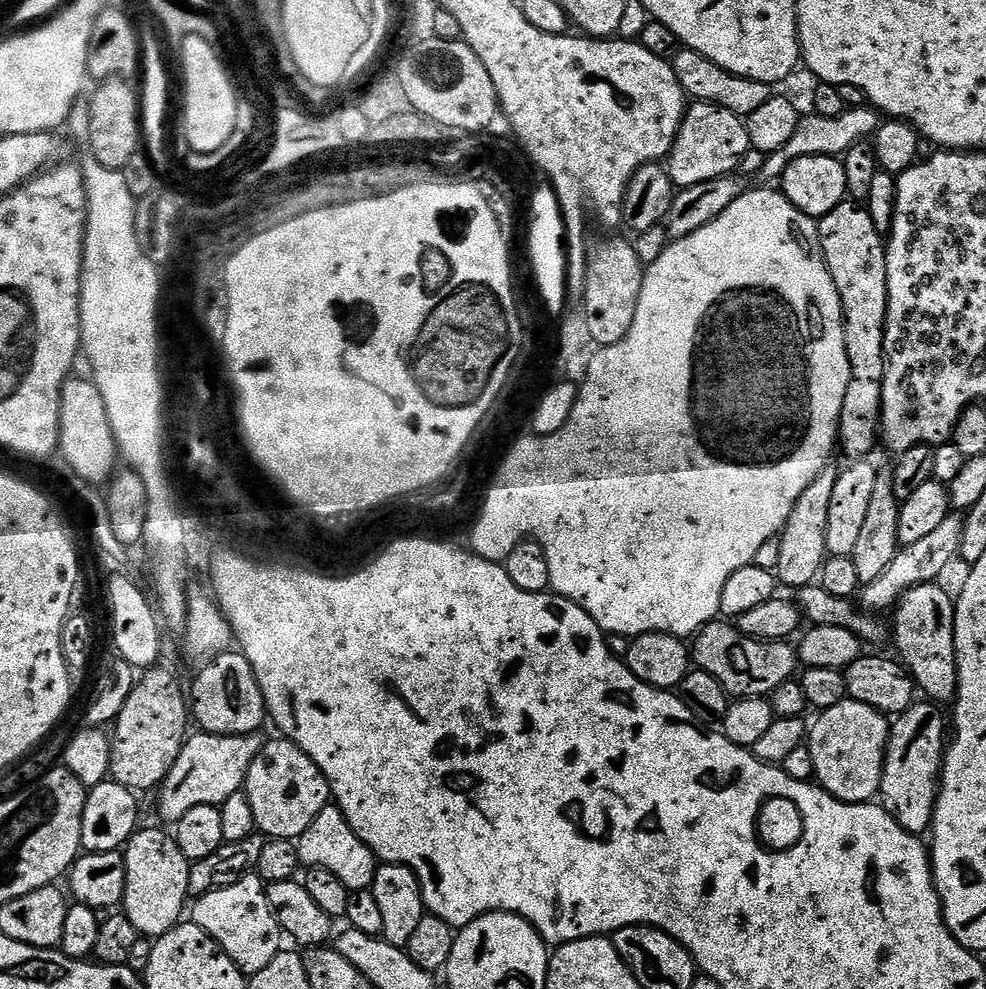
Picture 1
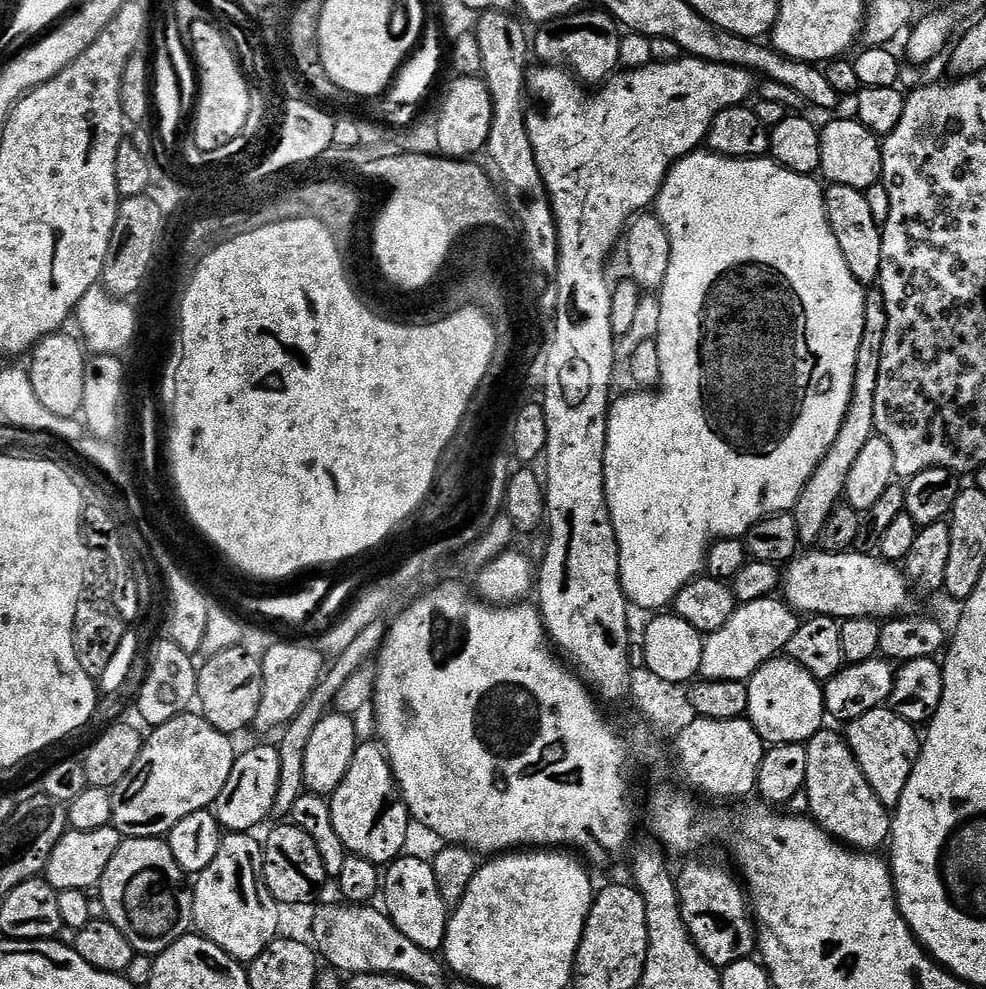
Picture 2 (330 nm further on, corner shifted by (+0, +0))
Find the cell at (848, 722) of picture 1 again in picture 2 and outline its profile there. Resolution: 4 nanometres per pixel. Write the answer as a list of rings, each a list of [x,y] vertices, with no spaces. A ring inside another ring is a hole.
[[[821,730],[809,738],[806,745],[806,782],[811,819],[833,840],[861,852],[875,853],[889,843],[892,816],[866,782],[866,774],[858,766],[847,739],[836,732]]]

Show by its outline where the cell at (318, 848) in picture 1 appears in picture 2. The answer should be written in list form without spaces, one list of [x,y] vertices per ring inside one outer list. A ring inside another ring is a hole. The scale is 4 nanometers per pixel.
[[[357,743],[354,758],[350,758],[350,770],[346,778],[330,797],[334,830],[342,838],[344,849],[351,855],[361,856],[377,866],[387,866],[397,860],[408,844],[408,807],[404,804],[388,756],[379,743]]]

